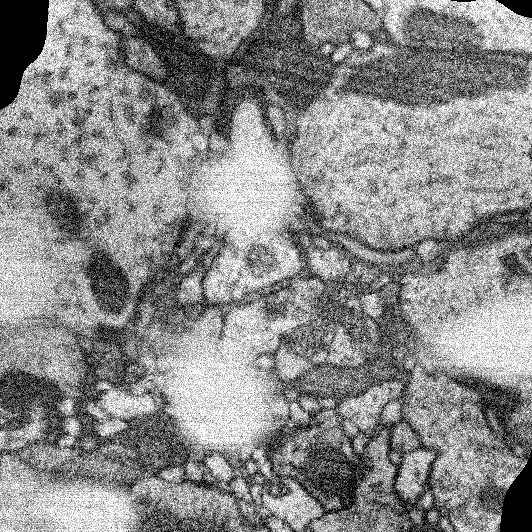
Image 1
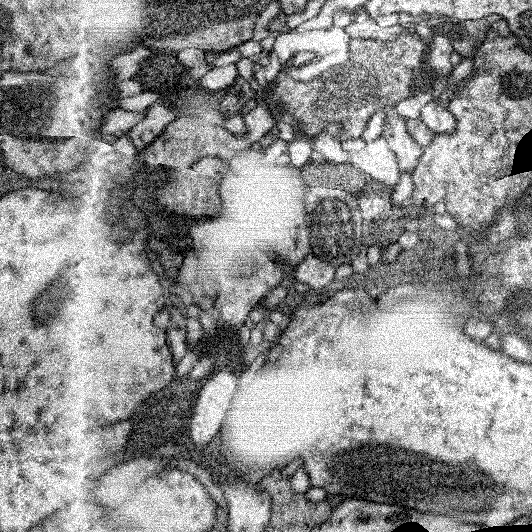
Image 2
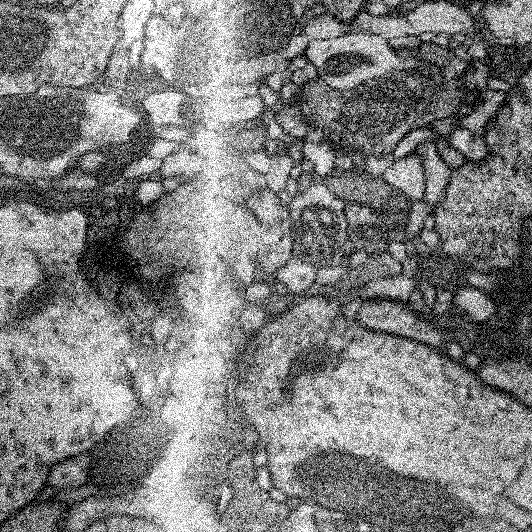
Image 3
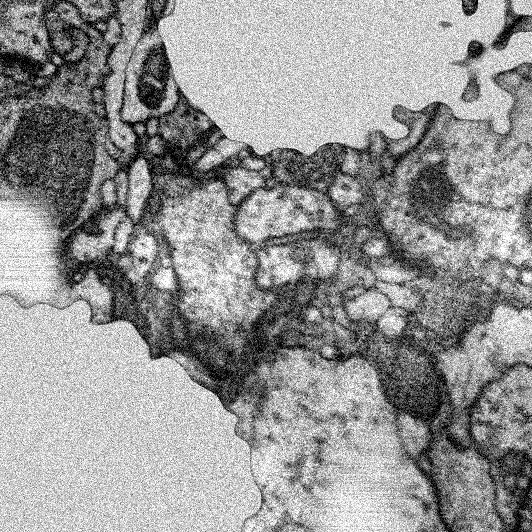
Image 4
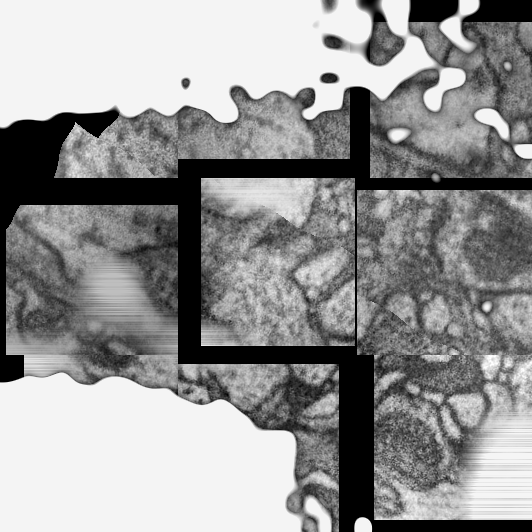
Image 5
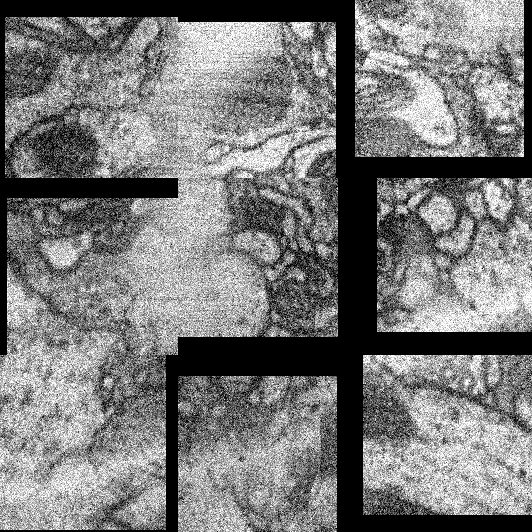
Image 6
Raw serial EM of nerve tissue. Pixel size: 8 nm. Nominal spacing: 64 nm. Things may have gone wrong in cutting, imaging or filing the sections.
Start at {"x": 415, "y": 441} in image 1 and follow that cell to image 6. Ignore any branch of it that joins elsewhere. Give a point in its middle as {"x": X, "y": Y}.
{"x": 474, "y": 201}

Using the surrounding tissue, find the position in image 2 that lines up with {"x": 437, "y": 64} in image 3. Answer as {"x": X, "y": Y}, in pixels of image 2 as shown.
{"x": 398, "y": 47}

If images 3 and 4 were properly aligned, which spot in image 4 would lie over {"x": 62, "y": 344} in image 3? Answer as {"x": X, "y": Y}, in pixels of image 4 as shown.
{"x": 289, "y": 412}

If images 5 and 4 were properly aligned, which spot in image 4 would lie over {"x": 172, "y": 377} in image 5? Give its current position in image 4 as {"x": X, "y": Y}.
{"x": 90, "y": 287}

